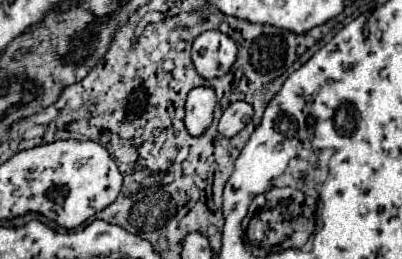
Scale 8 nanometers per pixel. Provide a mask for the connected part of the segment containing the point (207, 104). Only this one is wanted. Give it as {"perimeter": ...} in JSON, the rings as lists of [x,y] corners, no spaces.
{"perimeter":[[[198,86],[188,92],[186,98],[186,130],[192,136],[200,136],[212,122],[212,112],[216,106],[216,94],[214,88]]]}

